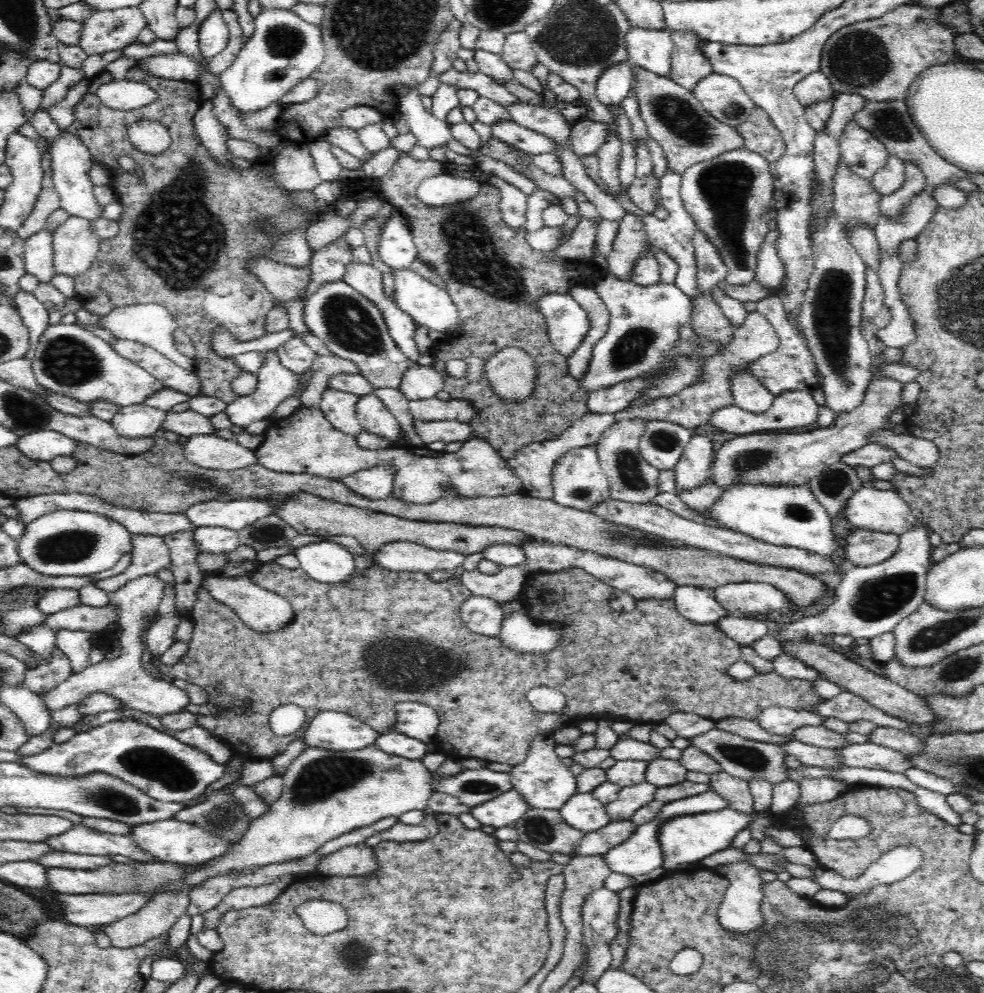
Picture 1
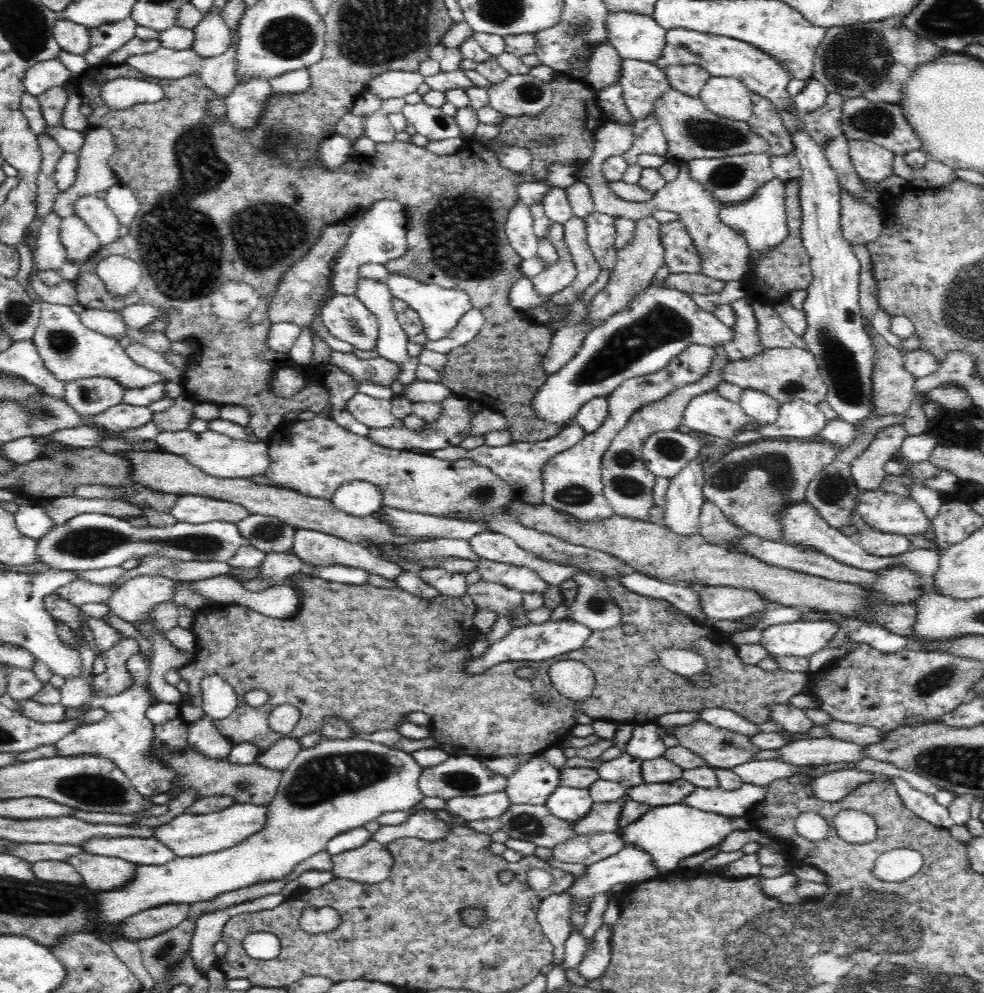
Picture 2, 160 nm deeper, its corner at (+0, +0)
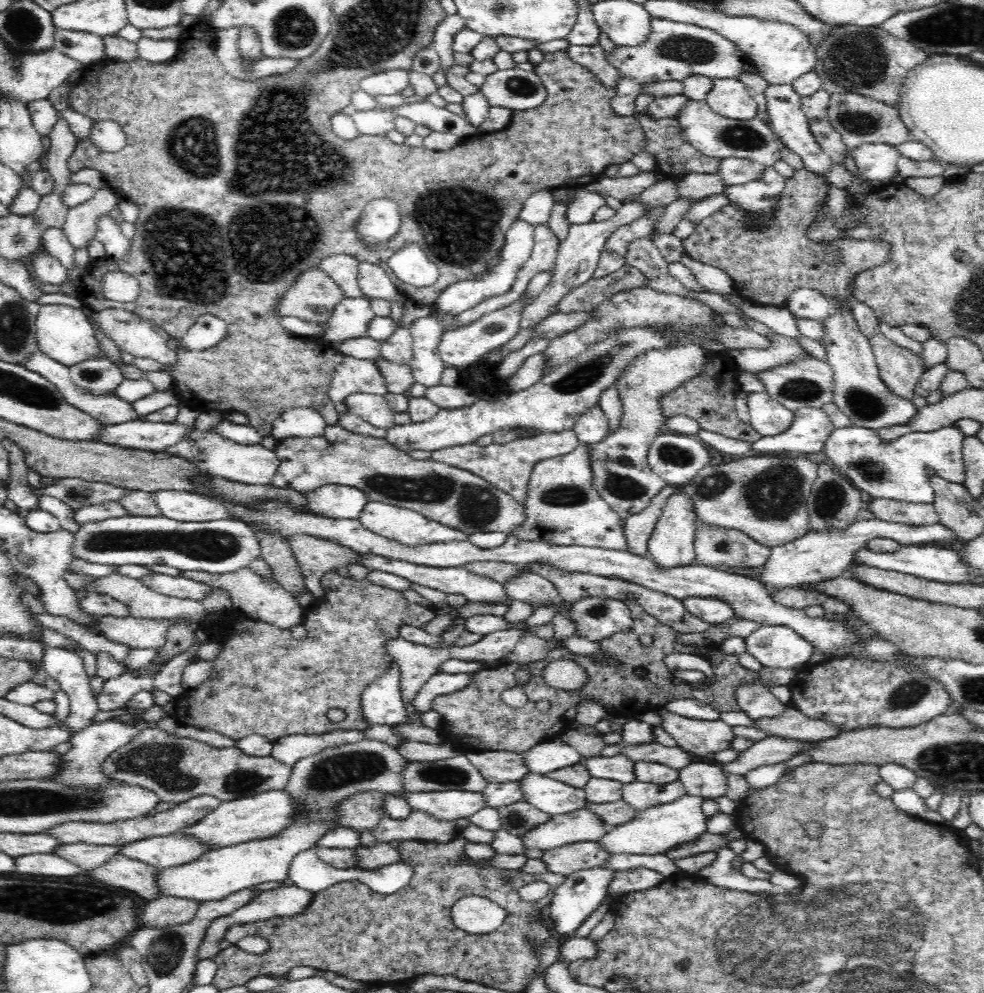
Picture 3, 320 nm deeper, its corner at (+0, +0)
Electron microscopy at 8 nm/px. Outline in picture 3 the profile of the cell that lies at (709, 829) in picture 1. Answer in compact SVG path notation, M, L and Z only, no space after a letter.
M694 795L681 796L670 804L661 804L646 810L624 824L608 828L608 832L599 840L599 844L610 854L665 854L673 846L696 840L706 832L706 822L701 804L703 797Z

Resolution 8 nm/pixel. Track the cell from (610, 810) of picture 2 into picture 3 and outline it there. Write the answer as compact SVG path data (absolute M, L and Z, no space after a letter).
M582 808L550 817L522 836L524 846L530 850L546 851L573 842L597 842L608 832L608 826L591 810Z

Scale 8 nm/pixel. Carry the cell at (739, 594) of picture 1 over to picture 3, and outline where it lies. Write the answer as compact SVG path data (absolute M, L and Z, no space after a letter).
M688 597L682 599L682 603L686 611L697 616L711 626L726 623L734 618L734 609L726 601L718 600L718 598L698 598Z

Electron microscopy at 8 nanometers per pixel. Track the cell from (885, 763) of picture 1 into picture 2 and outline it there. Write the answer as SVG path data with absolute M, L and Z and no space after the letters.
M828 738L795 740L778 748L781 761L796 766L832 764L832 762L860 762L867 757L863 746Z

